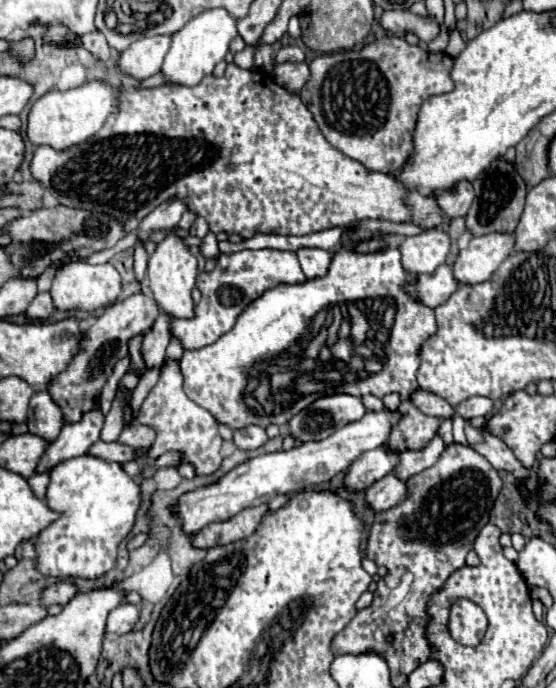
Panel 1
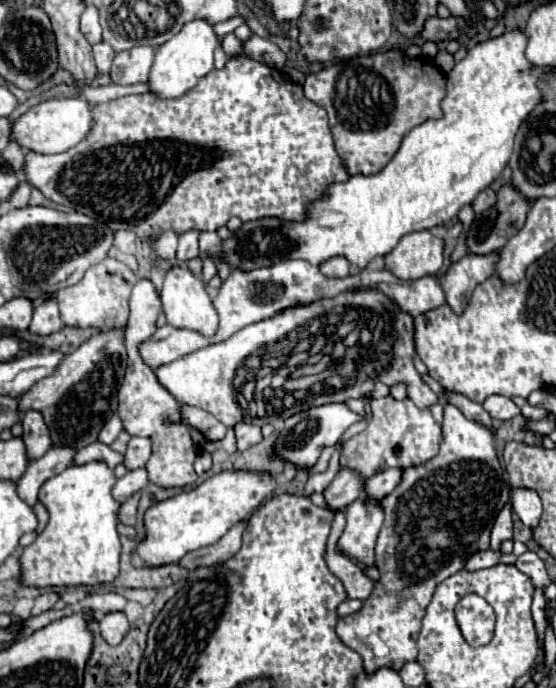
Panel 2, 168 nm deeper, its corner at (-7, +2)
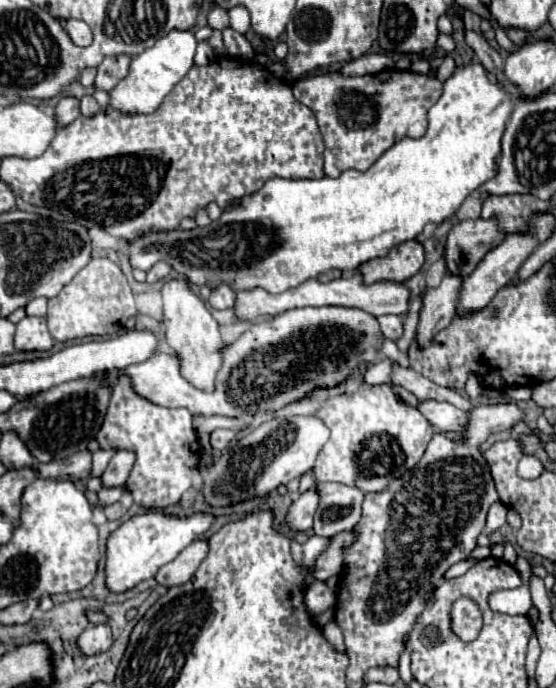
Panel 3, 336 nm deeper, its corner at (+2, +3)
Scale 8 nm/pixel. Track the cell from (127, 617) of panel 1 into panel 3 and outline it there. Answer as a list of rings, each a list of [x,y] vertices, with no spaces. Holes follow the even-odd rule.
[[[106,623],[100,625],[90,625],[84,629],[84,633],[78,639],[78,647],[84,655],[98,655],[110,649],[112,645],[112,629]]]

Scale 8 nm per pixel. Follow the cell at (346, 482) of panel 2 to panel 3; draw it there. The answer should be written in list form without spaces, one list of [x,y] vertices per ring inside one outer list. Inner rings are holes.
[[[308,489],[292,503],[292,507],[288,511],[288,525],[292,527],[292,531],[310,529],[316,509],[318,509],[318,491]]]

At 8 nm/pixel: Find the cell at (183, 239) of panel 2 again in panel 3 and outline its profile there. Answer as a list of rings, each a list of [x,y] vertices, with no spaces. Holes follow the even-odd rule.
[[[158,261],[158,265],[154,265],[150,271],[148,271],[148,283],[154,283],[162,277],[166,277],[170,273],[170,265],[166,265],[166,261]]]

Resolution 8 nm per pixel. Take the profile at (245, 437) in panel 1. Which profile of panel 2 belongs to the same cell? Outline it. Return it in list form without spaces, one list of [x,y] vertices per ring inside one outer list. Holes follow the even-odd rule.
[[[239,422],[239,424],[235,424],[233,430],[235,430],[235,438],[237,438],[237,450],[247,450],[253,444],[263,440],[259,426],[253,426],[253,424],[247,424],[247,422]]]

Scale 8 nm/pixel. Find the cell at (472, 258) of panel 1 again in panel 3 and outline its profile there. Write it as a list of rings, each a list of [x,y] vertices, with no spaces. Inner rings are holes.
[[[446,273],[442,283],[434,289],[428,289],[424,295],[424,307],[420,311],[420,323],[416,331],[416,341],[420,347],[428,347],[432,337],[446,329],[450,321],[456,317],[458,297],[462,289],[462,277],[454,277]]]

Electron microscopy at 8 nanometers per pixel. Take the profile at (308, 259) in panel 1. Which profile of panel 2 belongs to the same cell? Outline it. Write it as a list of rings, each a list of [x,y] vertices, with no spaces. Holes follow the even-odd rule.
[[[339,256],[329,258],[327,262],[323,262],[323,264],[319,266],[319,270],[321,270],[325,276],[329,276],[329,278],[347,278],[347,276],[351,274],[349,262],[347,262],[345,258],[339,258]]]

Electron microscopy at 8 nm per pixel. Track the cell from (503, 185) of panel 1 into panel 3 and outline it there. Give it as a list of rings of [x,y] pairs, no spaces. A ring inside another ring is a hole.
[[[466,219],[452,227],[446,243],[446,267],[452,275],[470,275],[484,255],[504,241],[498,219]]]

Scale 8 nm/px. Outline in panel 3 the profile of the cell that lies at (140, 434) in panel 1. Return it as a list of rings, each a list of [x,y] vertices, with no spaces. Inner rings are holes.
[[[130,449],[116,451],[116,455],[110,459],[106,471],[102,473],[102,485],[104,487],[124,485],[130,475],[132,465],[134,465],[134,451],[130,451]]]

